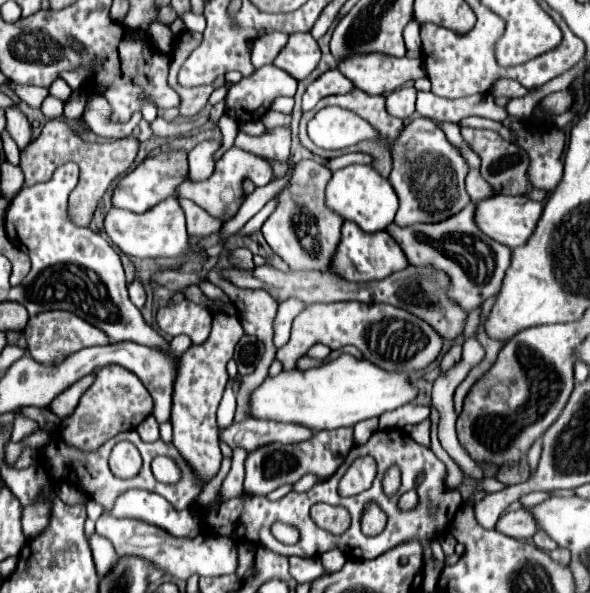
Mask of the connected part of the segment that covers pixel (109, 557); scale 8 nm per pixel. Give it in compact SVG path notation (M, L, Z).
M96 532L88 538L88 542L90 542L90 548L92 548L92 556L94 556L96 572L98 572L100 576L108 574L108 572L112 570L112 566L114 566L114 564L118 562L118 558L120 558L120 556L116 554L112 542L110 542L108 538L96 534Z

